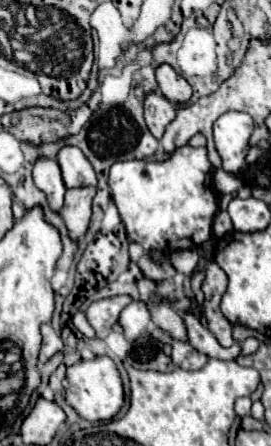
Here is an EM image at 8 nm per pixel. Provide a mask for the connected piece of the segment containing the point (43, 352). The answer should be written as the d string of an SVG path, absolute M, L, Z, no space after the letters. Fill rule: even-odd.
M42 325L42 349L40 349L40 361L46 363L56 353L62 351L62 339L54 333L50 325Z

